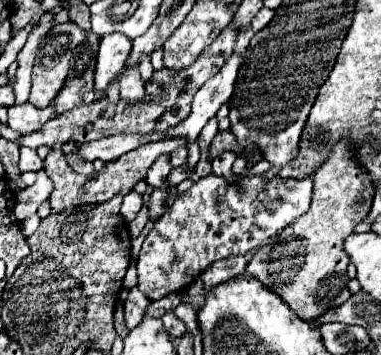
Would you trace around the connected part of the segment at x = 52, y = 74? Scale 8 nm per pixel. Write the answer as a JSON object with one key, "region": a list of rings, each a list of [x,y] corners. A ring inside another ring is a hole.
{"region":[[[66,21],[66,23],[60,23],[60,25],[54,25],[46,35],[44,39],[40,41],[40,55],[34,63],[34,71],[32,71],[32,91],[30,91],[30,103],[38,105],[38,107],[46,107],[50,105],[50,101],[58,95],[66,75],[68,75],[68,63],[70,63],[70,57],[72,57],[72,49],[76,45],[82,43],[82,39],[86,39],[86,31],[82,27],[78,27],[76,23],[72,21]]]}

